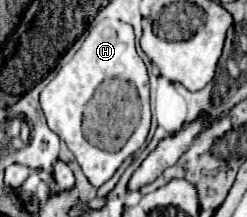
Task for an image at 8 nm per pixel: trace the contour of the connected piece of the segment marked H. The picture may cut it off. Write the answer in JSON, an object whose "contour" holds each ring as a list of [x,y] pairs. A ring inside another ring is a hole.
{"contour":[[[102,19],[90,27],[82,47],[74,53],[74,57],[66,65],[62,65],[62,69],[56,73],[56,77],[42,89],[40,105],[46,115],[48,127],[68,145],[68,149],[74,153],[78,165],[82,167],[82,171],[90,179],[90,183],[94,187],[100,187],[114,175],[114,171],[122,165],[122,161],[126,157],[130,157],[136,149],[140,149],[144,145],[148,129],[150,129],[148,93],[150,93],[149,76],[146,73],[144,61],[136,53],[132,25],[118,21],[118,19]],[[112,77],[118,77],[118,79],[124,79],[124,81],[130,81],[132,85],[136,85],[138,97],[142,103],[142,119],[140,119],[140,127],[134,129],[134,135],[130,135],[130,139],[126,139],[126,143],[122,143],[122,147],[118,151],[98,151],[98,147],[90,147],[90,143],[86,143],[86,137],[82,135],[82,127],[80,127],[82,111],[86,109],[90,95],[94,95],[94,87],[98,87],[102,81],[112,79]]]}

